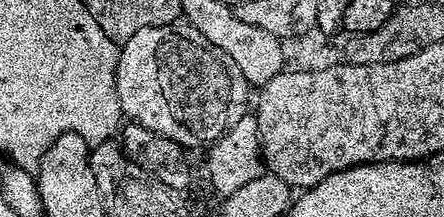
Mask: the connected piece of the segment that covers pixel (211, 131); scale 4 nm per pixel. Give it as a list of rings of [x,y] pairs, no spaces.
[[[186,23],[162,25],[161,27],[141,27],[141,31],[137,31],[137,35],[129,35],[129,39],[122,42],[119,51],[115,86],[117,87],[117,99],[123,108],[124,118],[130,119],[134,124],[149,127],[149,131],[153,131],[157,135],[165,135],[165,139],[173,139],[184,147],[210,146],[211,142],[216,141],[222,133],[229,131],[229,127],[233,127],[233,123],[237,123],[237,119],[246,117],[249,113],[249,105],[247,109],[249,86],[245,75],[241,75],[241,67],[237,67],[237,63],[233,63],[233,59],[229,59],[229,55],[225,55],[225,51],[221,51],[221,47],[213,47],[213,43],[209,43],[209,39],[205,39],[205,35],[201,35],[201,31],[197,31],[192,25]]]

